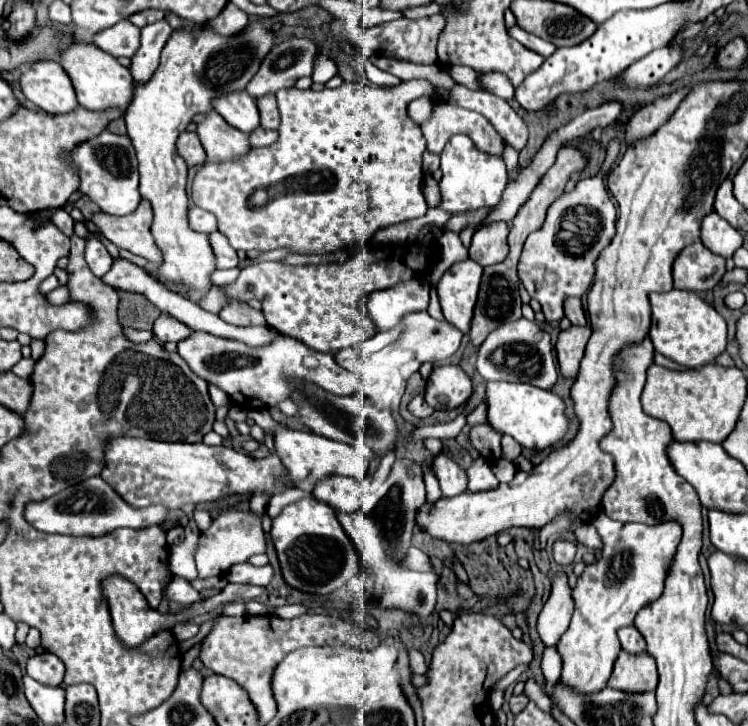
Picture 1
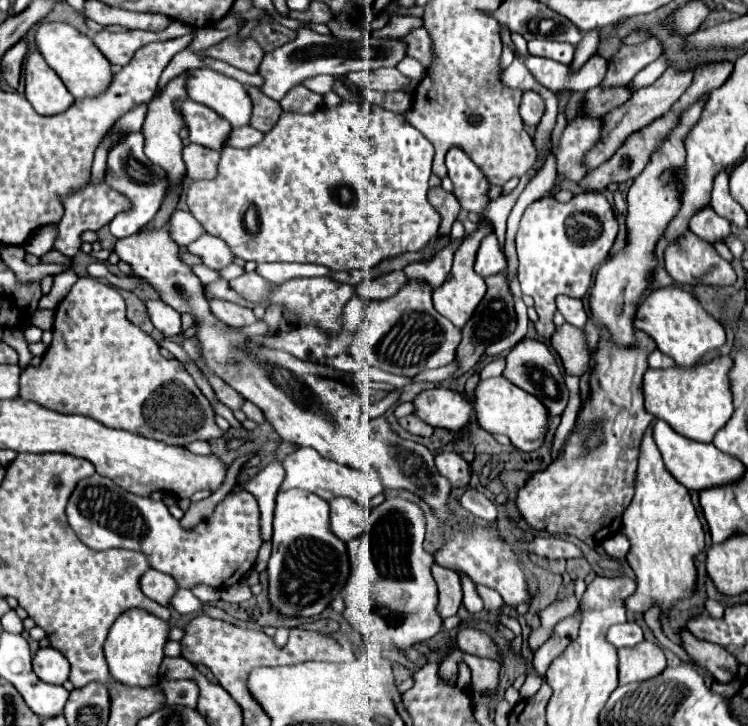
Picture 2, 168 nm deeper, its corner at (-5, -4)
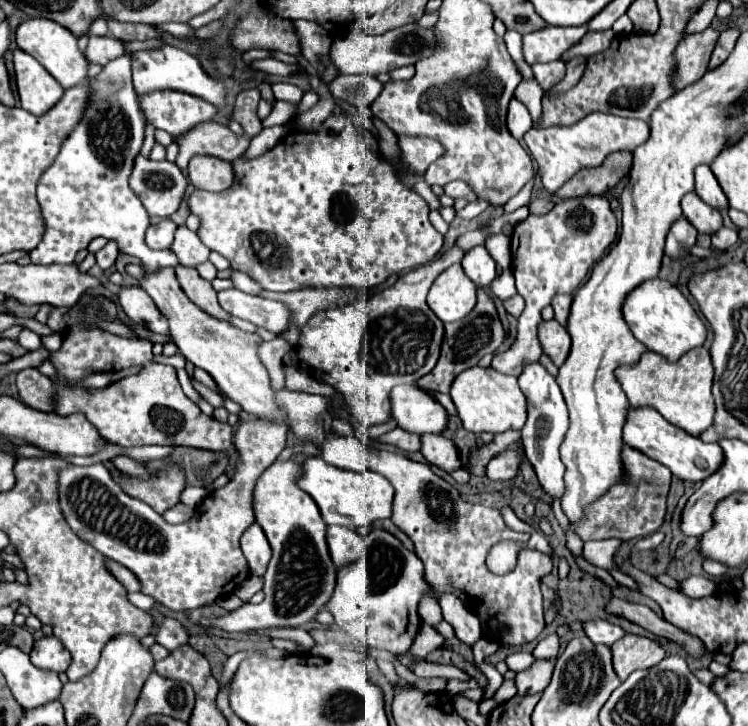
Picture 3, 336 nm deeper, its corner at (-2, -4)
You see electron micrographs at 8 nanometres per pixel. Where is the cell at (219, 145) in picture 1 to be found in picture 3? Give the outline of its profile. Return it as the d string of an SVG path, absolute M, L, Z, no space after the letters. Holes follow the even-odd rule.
M153 91L141 97L145 119L173 137L181 137L205 121L213 121L217 109L203 99L181 91Z

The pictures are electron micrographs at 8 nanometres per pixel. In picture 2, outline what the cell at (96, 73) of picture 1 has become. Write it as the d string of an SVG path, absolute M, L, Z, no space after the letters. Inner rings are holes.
M42 23L36 31L36 45L42 53L44 61L58 73L58 77L64 81L66 89L74 95L74 99L84 97L96 97L100 95L110 79L112 79L112 65L108 59L94 47L92 39L82 35L78 29L74 29L68 23Z

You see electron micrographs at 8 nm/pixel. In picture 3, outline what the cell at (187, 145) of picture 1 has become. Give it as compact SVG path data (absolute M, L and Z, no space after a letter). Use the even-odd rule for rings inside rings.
M195 155L189 161L189 181L197 189L223 191L233 183L233 167L213 155Z

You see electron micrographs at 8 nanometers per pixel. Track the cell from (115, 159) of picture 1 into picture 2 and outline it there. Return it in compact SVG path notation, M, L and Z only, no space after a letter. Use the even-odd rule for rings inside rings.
M136 131L132 135L128 135L122 143L118 143L110 153L108 153L108 185L118 193L126 195L132 201L132 211L118 215L112 223L110 223L110 233L116 239L124 239L134 235L136 231L140 231L146 223L150 223L154 219L154 215L158 213L166 193L168 193L168 175L164 175L162 167L156 167L146 155L144 155L144 135L142 131Z

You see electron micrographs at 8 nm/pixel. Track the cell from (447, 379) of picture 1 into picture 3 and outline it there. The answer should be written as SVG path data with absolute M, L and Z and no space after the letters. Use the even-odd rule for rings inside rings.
M397 385L391 391L391 415L401 429L419 435L441 435L449 425L445 407L415 385Z

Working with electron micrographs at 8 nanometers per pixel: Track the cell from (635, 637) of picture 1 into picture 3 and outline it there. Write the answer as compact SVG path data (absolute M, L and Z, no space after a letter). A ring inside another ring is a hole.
M601 619L599 621L583 621L583 629L593 643L603 643L607 647L611 647L615 641L619 641L627 635L619 625L601 621Z

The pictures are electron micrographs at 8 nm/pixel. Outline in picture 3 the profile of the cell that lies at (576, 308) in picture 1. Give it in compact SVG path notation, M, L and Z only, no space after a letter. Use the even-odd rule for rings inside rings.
M557 295L557 299L553 299L553 309L555 309L555 319L561 325L567 325L567 317L569 317L569 309L571 309L571 299L573 295Z

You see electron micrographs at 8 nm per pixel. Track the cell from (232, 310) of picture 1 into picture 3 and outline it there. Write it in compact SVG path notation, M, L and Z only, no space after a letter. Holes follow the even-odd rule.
M175 267L179 283L183 287L183 291L189 295L189 299L193 299L193 303L197 303L205 313L217 317L217 319L231 319L231 315L217 303L217 291L211 287L211 283L207 279L203 279L197 269L193 267Z

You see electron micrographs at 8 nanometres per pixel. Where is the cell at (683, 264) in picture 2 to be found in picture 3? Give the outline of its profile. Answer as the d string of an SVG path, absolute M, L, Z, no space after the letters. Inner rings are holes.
M681 217L669 229L667 243L665 243L665 255L669 259L673 259L673 261L679 259L679 257L687 257L689 249L695 243L697 243L697 231L695 231L695 227L685 217Z

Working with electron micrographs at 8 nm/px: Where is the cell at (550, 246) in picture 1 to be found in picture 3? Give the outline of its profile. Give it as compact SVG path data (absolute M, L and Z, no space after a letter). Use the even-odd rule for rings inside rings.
M605 197L563 199L557 201L549 213L529 213L527 219L515 225L511 235L511 259L517 291L525 299L525 311L519 317L519 333L513 347L505 353L497 353L491 365L499 365L503 373L519 375L521 363L541 357L543 351L537 337L537 327L543 321L541 309L547 307L555 295L573 293L587 279L591 267L603 257L615 237L617 219Z

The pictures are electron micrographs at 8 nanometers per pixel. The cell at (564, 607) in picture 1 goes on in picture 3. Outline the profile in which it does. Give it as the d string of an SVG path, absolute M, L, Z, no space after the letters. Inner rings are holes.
M537 659L529 669L517 673L515 677L517 693L529 695L543 691L553 677L553 669L555 669L555 659Z

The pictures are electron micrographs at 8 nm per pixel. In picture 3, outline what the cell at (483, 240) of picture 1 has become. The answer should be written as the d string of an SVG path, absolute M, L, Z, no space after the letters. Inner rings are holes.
M477 245L469 249L461 261L465 275L477 283L477 287L487 287L495 275L497 275L497 265L495 259L489 255L489 251L483 245Z

